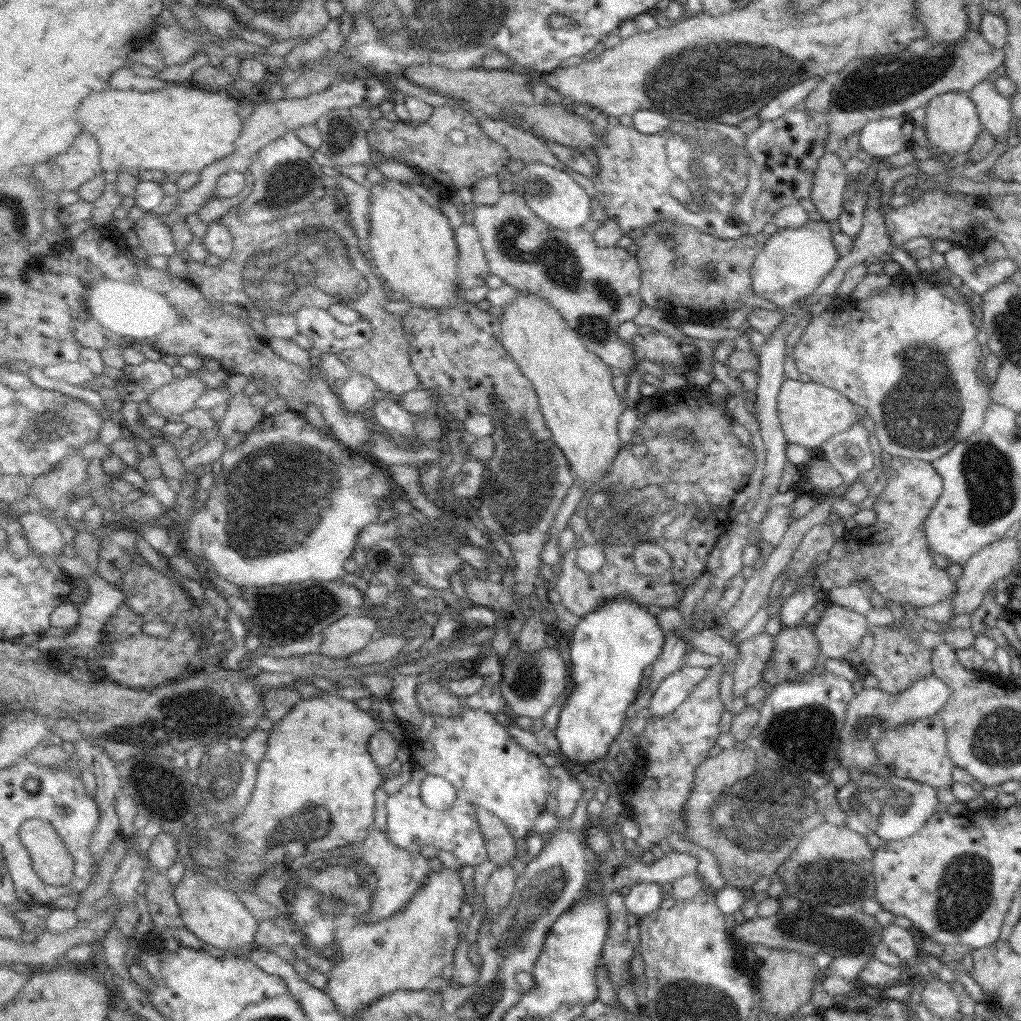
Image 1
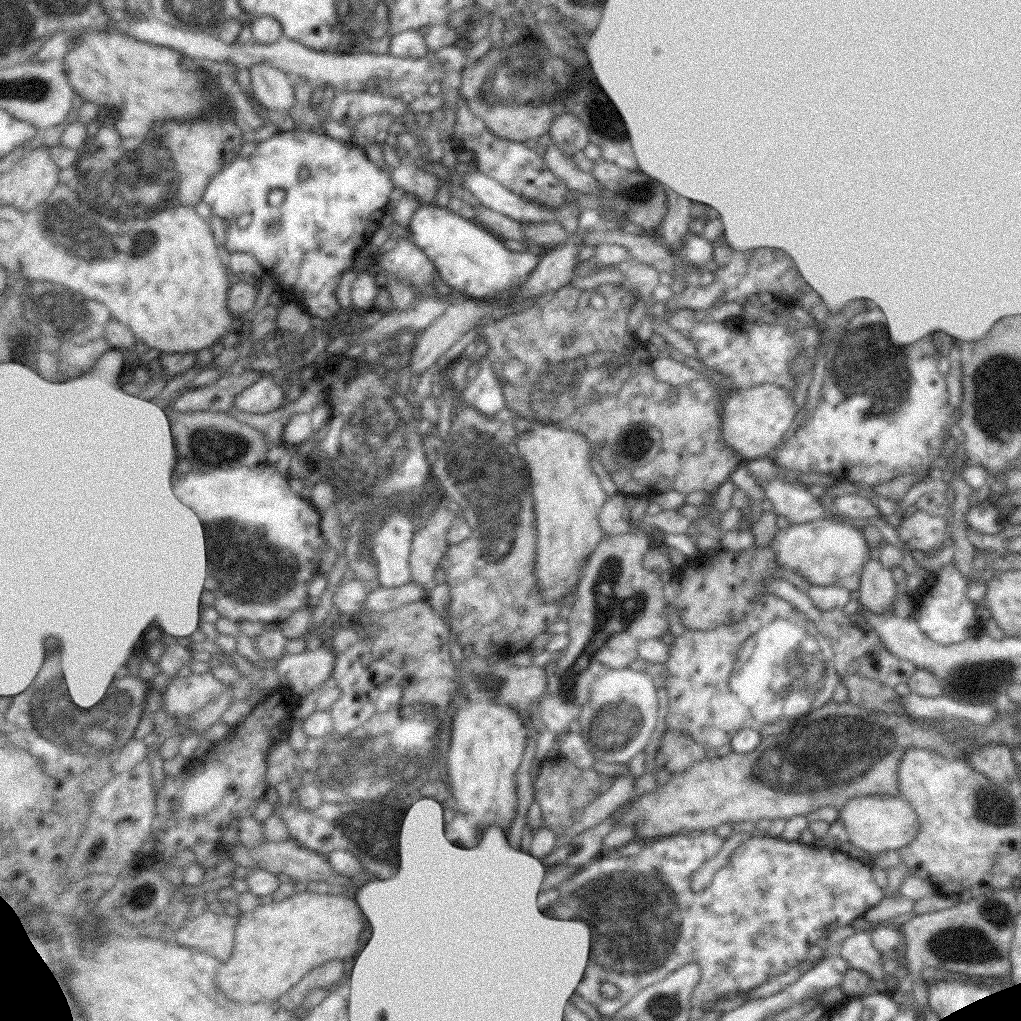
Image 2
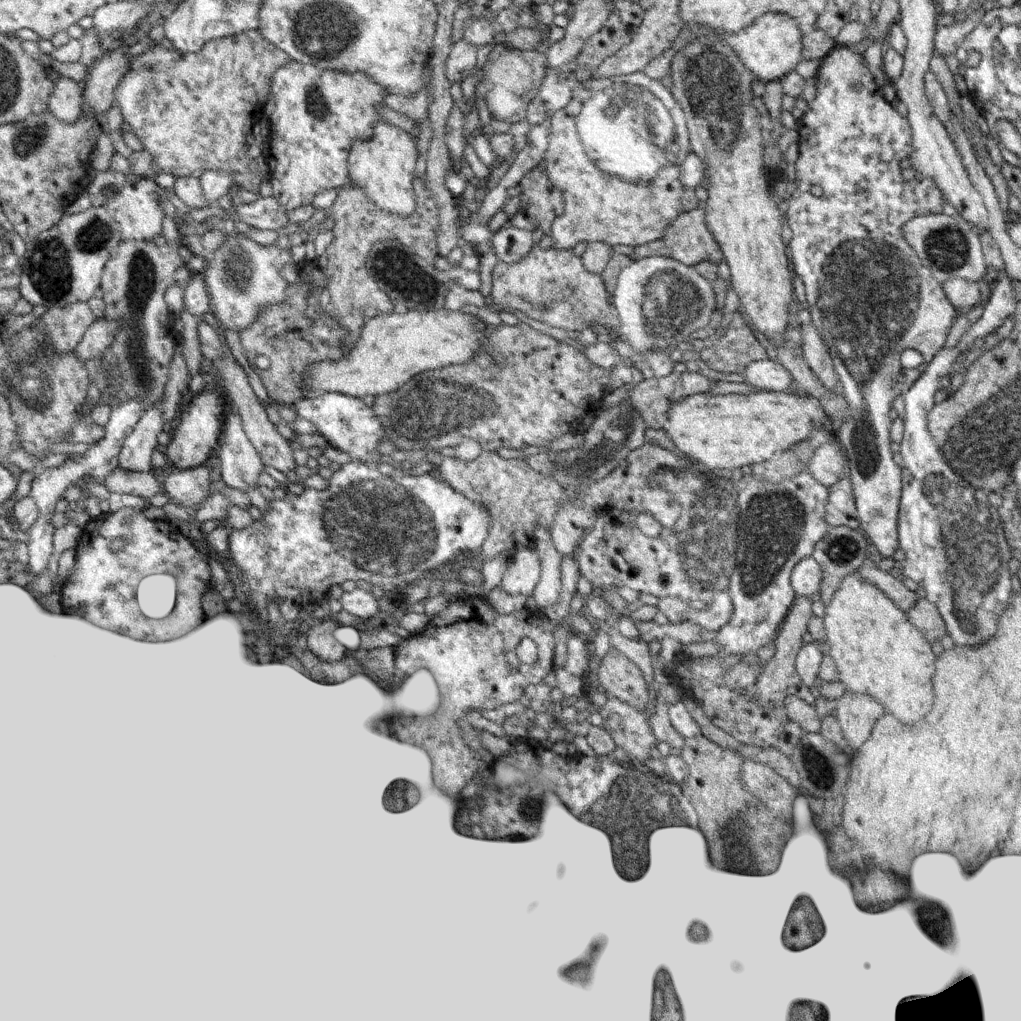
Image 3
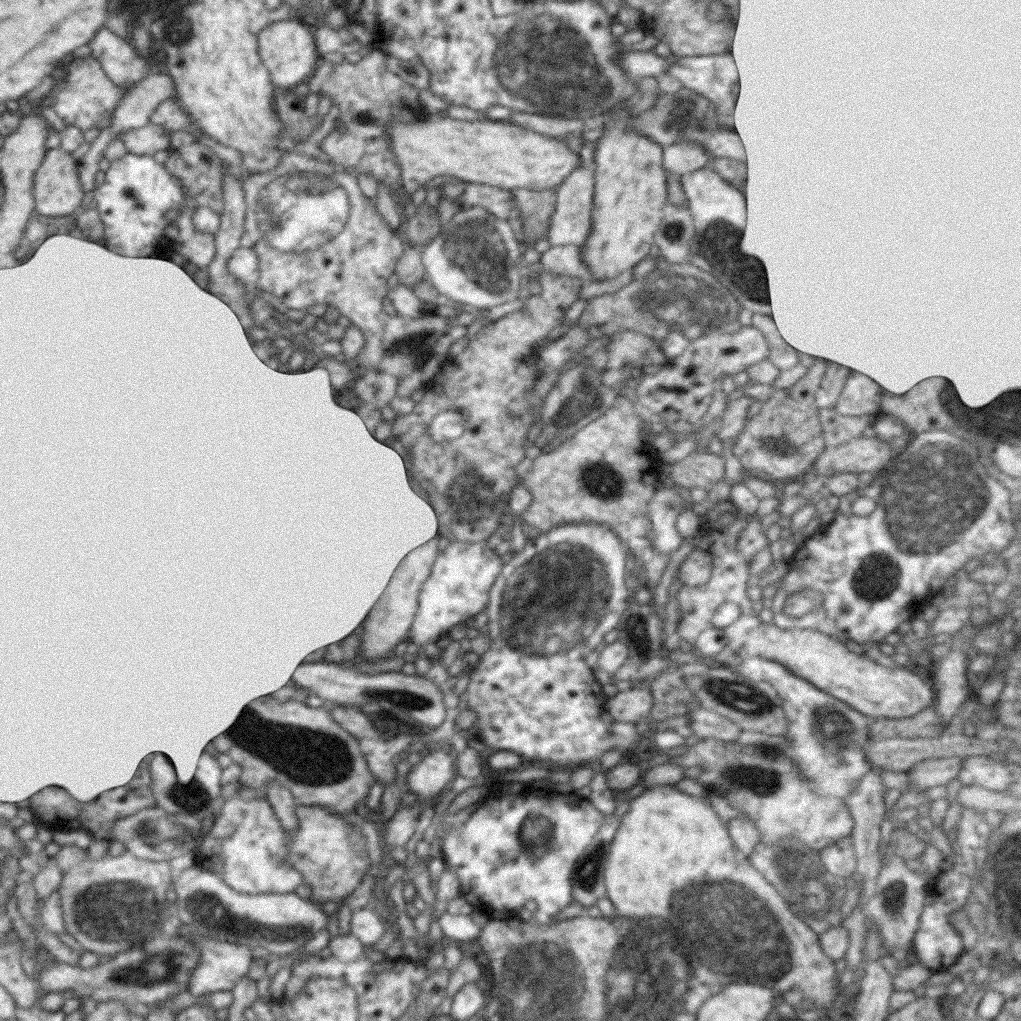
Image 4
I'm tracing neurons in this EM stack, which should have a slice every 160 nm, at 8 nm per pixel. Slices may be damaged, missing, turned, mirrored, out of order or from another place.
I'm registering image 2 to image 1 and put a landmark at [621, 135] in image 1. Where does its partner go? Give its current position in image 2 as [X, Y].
[722, 739]

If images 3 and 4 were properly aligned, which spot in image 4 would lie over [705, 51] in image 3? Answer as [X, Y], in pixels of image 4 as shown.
[253, 107]

